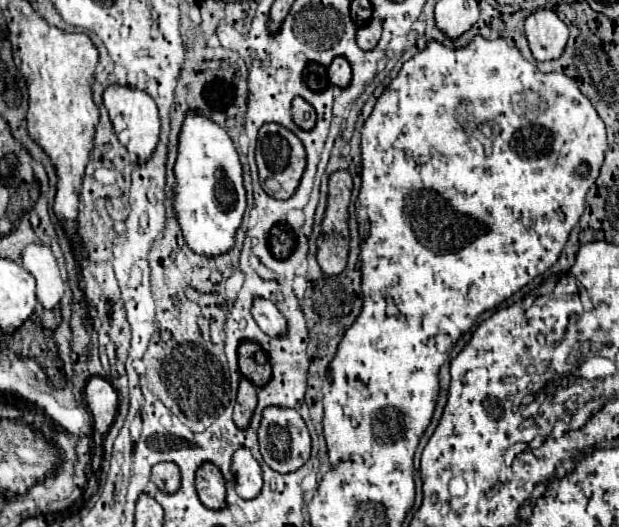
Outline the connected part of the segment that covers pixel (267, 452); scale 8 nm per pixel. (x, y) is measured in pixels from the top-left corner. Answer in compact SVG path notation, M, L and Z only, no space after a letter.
M271 407L263 411L263 419L259 425L259 447L263 461L277 473L293 473L301 469L311 457L311 437L305 427L305 421L295 409Z

